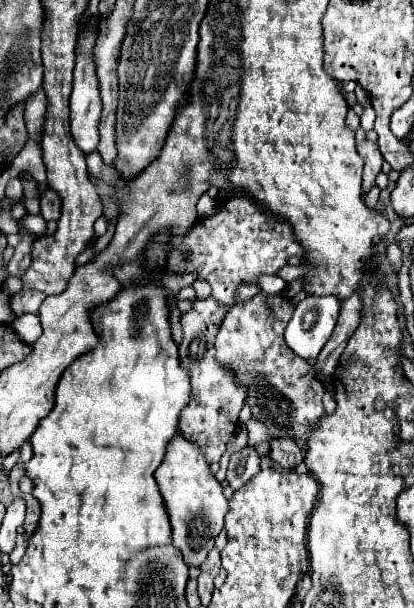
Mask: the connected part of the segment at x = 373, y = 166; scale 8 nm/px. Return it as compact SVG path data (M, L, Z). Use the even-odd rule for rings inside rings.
M368 139L358 145L358 153L364 157L364 163L366 163L364 165L364 177L362 177L362 191L370 191L376 185L374 181L376 181L376 175L380 173L380 169L382 169L384 159L382 159L378 145L368 141Z

